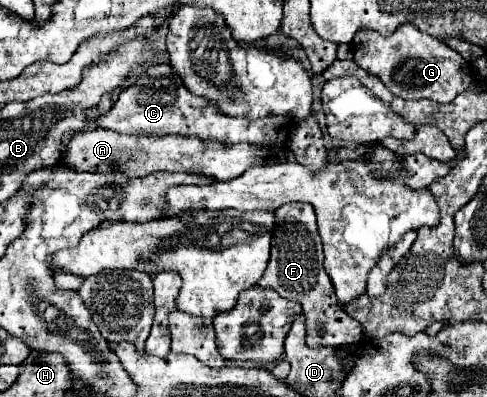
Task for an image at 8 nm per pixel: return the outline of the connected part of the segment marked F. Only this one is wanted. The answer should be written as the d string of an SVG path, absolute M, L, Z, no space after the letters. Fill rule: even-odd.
M288 204L276 210L276 226L272 236L272 254L264 276L260 278L262 288L276 290L282 298L292 302L300 302L304 318L306 318L306 344L310 348L332 346L340 348L344 344L356 344L362 340L360 324L350 318L344 308L340 308L332 280L324 270L324 254L320 248L320 236L316 228L314 208L308 204ZM318 326L326 328L326 334L318 334Z

